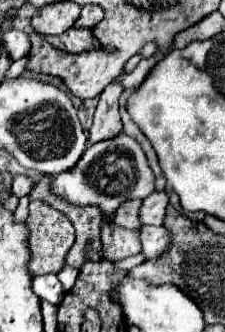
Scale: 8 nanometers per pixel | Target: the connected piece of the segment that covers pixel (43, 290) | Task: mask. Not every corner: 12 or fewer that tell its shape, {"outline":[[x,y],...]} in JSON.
{"outline":[[56,275],[34,277],[34,293],[56,306],[64,289]]}

